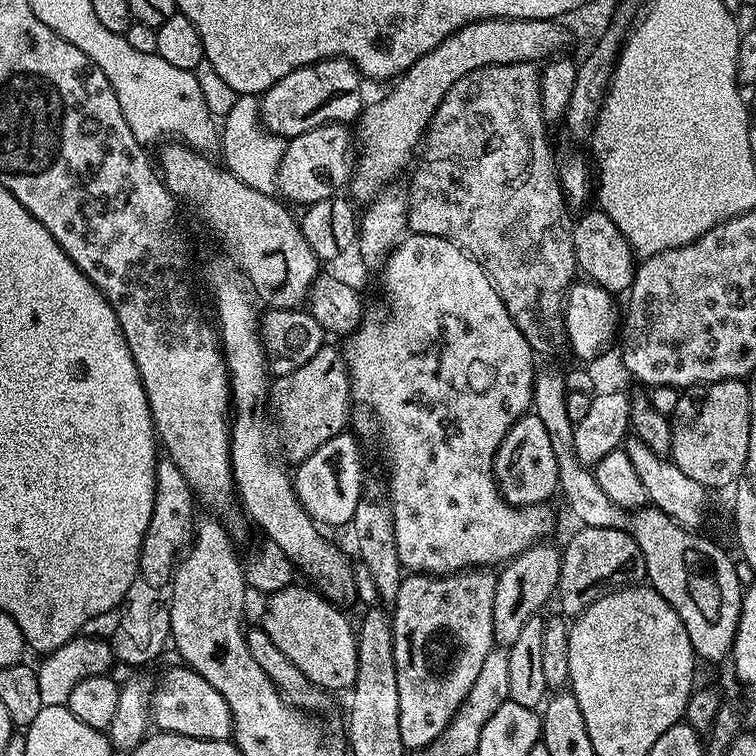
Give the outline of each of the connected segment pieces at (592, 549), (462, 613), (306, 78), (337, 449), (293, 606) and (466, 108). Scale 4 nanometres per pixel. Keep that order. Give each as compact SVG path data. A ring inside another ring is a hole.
M577 527L577 532L568 540L568 545L563 545L560 557L560 587L558 589L558 601L565 608L563 611L569 617L575 618L590 607L599 596L605 592L613 591L621 586L636 586L647 577L648 570L642 550L630 534L626 534L617 528L585 528Z
M470 568L463 572L450 572L442 576L431 574L408 574L401 579L398 586L398 594L391 601L390 615L392 618L392 633L394 634L394 666L398 674L398 730L402 730L402 742L405 749L415 750L425 748L454 718L470 694L470 686L474 686L474 680L478 678L478 672L482 670L482 662L486 662L486 656L494 647L494 594L496 590L496 576L484 568Z
M340 57L296 68L263 93L263 124L273 134L289 140L320 125L355 121L364 109L361 83L356 65Z
M345 430L330 438L330 442L322 442L314 454L299 461L297 468L300 469L295 469L296 496L317 525L329 524L332 528L351 525L354 510L358 510L358 502L365 491L364 456L360 453L359 442L350 433Z
M293 582L288 588L271 593L264 604L264 617L259 627L270 634L270 642L294 662L310 682L329 693L351 689L358 674L357 629L348 621L343 607L337 606L320 595L315 587L299 588Z
M495 64L474 70L458 78L458 82L450 86L446 98L442 98L442 102L436 107L436 113L432 115L432 120L428 123L428 131L422 141L422 156L424 152L425 160L412 176L412 192L410 191L408 202L408 226L413 233L421 236L446 238L472 255L482 265L485 274L491 278L506 310L512 316L512 321L518 326L518 330L522 330L532 351L542 357L558 351L560 347L563 349L568 343L568 331L564 325L564 306L568 298L568 290L577 279L578 269L572 241L574 220L573 217L568 217L570 208L560 188L558 164L557 161L552 161L552 152L548 149L547 138L544 137L546 121L540 101L540 73L541 69L535 64Z

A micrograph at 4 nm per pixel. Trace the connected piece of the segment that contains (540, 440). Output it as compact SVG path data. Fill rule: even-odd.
M525 414L514 422L497 448L495 478L504 501L516 508L542 504L551 501L552 495L554 497L557 495L560 487L558 458L554 442L550 442L550 430L546 430L542 418L534 414Z

